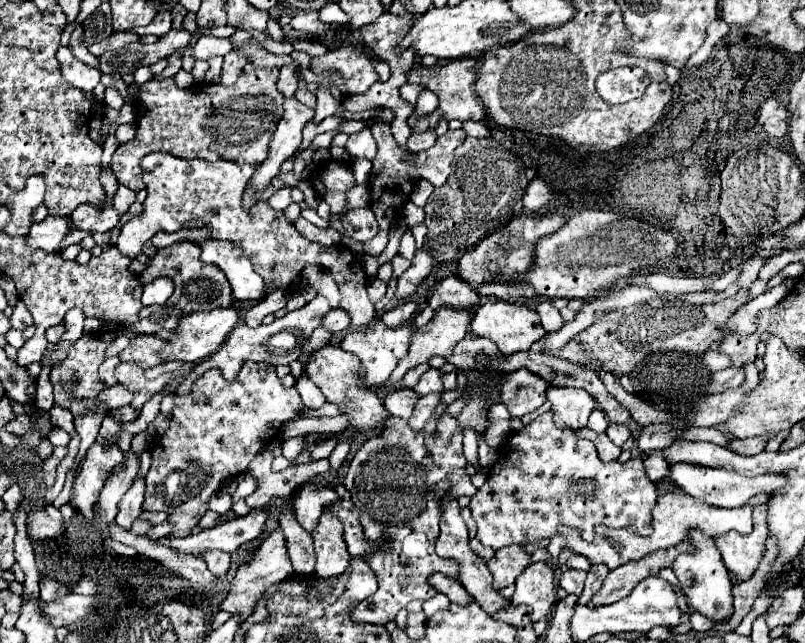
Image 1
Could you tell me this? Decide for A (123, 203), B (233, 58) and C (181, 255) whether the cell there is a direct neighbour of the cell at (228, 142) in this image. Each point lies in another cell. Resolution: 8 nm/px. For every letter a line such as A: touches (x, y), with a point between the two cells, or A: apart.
A: touches (128, 187)
B: touches (238, 76)
C: apart

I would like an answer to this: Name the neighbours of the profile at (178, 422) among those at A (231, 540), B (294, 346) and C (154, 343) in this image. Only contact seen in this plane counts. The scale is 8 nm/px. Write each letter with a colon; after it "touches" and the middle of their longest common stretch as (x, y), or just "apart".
A: touches (186, 536)
B: touches (239, 371)
C: apart

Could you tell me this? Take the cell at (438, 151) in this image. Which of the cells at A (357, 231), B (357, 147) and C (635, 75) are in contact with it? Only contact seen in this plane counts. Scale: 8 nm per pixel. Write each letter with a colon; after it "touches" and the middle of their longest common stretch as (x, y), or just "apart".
A: touches (377, 224)
B: touches (375, 144)
C: apart

